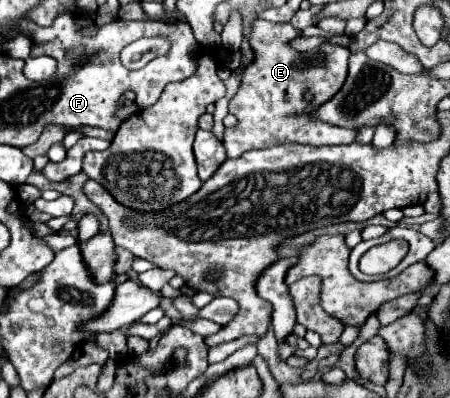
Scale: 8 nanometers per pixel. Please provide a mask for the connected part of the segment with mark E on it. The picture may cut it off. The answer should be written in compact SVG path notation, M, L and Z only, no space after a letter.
M257 20L253 24L251 32L251 48L255 50L255 58L251 66L243 72L241 86L233 100L229 102L229 112L237 118L235 128L225 128L223 146L229 158L239 158L243 152L253 148L271 148L275 144L309 144L309 146L325 146L325 144L351 144L355 142L357 128L339 128L333 124L323 124L321 120L311 120L307 112L313 112L319 108L319 104L325 104L339 88L343 86L343 80L347 78L347 60L351 56L349 48L339 48L335 44L321 44L319 48L311 52L295 52L289 42L293 38L301 36L301 30L289 26L289 24L275 24L267 20Z

